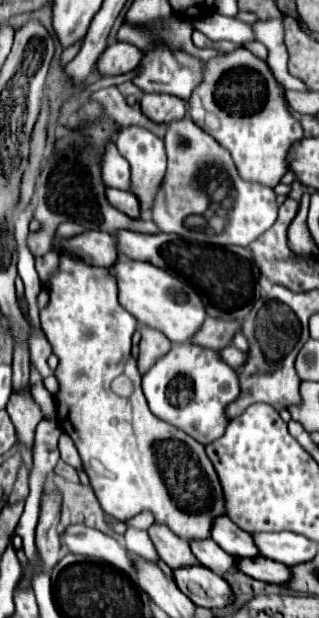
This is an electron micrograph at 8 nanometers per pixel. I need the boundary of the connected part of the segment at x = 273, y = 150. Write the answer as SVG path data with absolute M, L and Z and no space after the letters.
M244 47L208 61L206 69L204 69L204 81L194 91L188 105L190 105L192 121L202 131L212 135L224 149L230 151L230 155L232 155L232 159L234 159L234 163L238 167L238 173L240 173L240 177L244 181L260 183L260 185L266 185L266 187L276 187L278 185L280 177L288 169L286 153L288 153L288 149L290 149L290 145L294 141L302 139L302 127L288 113L288 109L284 105L284 89L280 87L280 83L272 75L266 61L258 59L256 55L252 55Z

